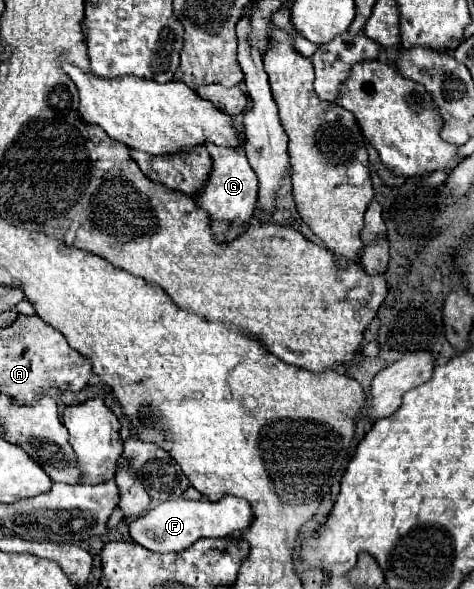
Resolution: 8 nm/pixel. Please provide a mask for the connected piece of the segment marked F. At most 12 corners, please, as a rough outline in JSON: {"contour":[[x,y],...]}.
{"contour":[[168,500],[130,522],[154,552],[248,528],[250,504]]}

